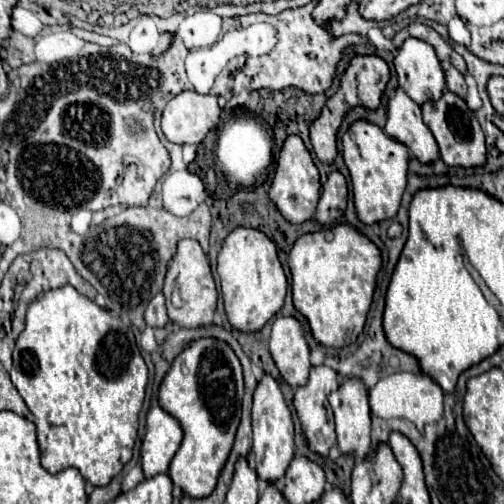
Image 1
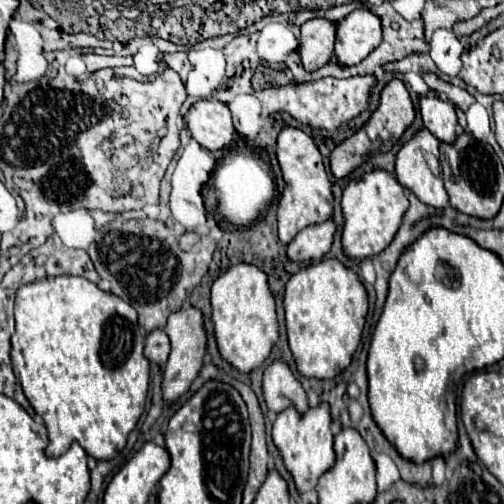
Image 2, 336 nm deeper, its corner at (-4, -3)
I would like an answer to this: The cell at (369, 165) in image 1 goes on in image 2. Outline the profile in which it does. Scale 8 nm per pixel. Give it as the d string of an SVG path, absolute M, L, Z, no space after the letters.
M374 170L374 172L364 174L360 180L350 182L342 194L342 214L344 214L342 250L344 254L352 260L366 260L386 250L390 242L394 240L406 210L408 210L408 198L404 194L404 188L386 170Z

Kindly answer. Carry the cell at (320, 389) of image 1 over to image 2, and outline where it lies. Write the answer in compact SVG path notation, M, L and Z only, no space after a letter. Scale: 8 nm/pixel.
M320 404L316 408L310 408L304 416L298 416L294 408L288 408L278 414L274 426L272 426L272 440L284 460L284 468L292 474L296 490L300 494L314 490L318 478L332 468L336 454L334 454L334 436L330 432L330 408L328 404Z

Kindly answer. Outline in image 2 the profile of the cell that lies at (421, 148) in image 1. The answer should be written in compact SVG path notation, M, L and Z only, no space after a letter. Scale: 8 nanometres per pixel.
M422 130L398 152L396 178L404 188L416 194L420 202L432 208L446 208L448 194L444 190L442 176L432 172L424 156L426 152L438 156L438 140L428 130Z

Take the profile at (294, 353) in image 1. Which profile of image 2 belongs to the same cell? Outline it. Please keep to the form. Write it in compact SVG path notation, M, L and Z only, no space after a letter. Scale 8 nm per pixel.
M280 360L272 362L264 370L262 392L264 392L264 402L272 412L296 408L298 414L304 414L308 410L308 400L302 384L296 380L292 370Z

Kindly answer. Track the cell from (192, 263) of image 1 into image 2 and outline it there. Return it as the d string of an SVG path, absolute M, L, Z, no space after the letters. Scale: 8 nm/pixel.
M186 306L186 308L170 314L164 332L170 338L172 350L170 350L170 358L164 366L164 372L162 372L162 398L164 398L164 402L172 404L182 394L188 392L192 380L198 376L198 372L202 368L202 360L206 354L206 332L204 332L204 322L202 322L202 312L192 306Z

